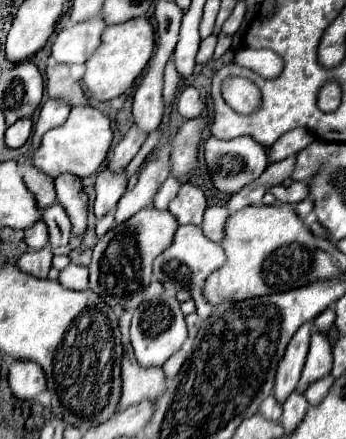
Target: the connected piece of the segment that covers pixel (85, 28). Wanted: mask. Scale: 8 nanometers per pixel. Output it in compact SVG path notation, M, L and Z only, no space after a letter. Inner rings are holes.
M101 19L63 27L51 47L53 61L67 63L67 65L85 63L101 45L103 29L105 29L105 23Z

